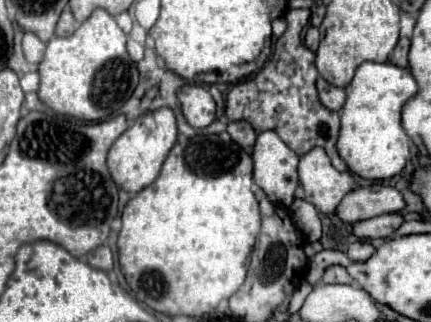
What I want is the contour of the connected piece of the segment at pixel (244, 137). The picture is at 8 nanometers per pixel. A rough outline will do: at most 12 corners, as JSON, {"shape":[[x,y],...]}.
{"shape":[[228,122],[228,134],[240,146],[254,146],[248,122]]}

